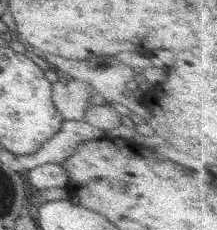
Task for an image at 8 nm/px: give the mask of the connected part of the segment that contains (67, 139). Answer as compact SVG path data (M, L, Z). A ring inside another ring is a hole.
M64 121L57 133L43 142L35 153L21 155L17 161L25 169L33 169L46 163L60 164L64 159L75 153L79 143L106 137L105 131L81 121Z

